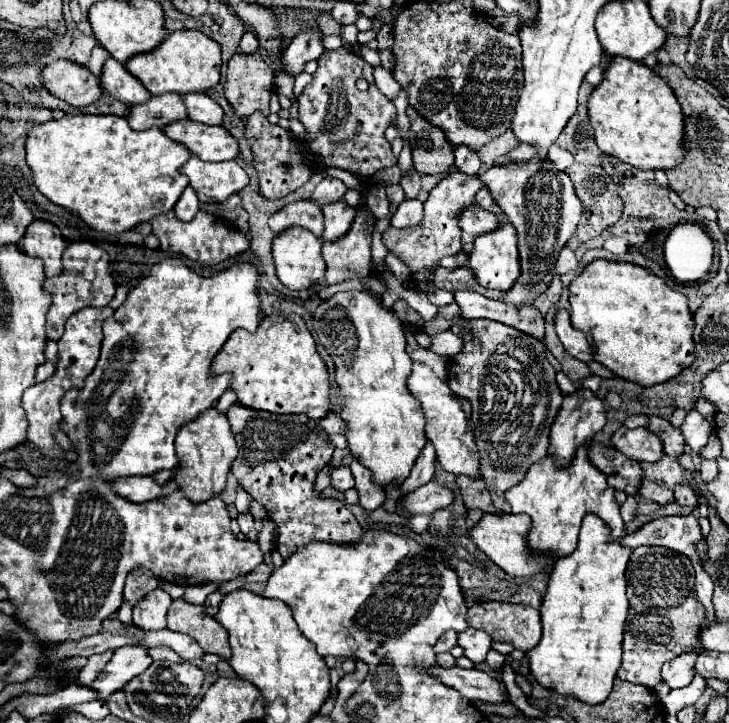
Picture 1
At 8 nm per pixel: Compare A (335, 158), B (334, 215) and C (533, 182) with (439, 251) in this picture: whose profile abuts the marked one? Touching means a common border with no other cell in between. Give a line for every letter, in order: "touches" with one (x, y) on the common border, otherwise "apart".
A: apart
B: apart
C: touches (480, 181)

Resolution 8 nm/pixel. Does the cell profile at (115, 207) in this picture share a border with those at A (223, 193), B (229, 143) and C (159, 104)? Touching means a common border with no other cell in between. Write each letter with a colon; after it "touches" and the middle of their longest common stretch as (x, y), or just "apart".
A: touches (182, 172)
B: touches (176, 141)
C: touches (141, 129)

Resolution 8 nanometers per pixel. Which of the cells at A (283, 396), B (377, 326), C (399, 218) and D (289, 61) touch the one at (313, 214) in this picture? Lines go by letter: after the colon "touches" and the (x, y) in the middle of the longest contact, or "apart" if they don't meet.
A: apart
B: apart
C: apart
D: apart

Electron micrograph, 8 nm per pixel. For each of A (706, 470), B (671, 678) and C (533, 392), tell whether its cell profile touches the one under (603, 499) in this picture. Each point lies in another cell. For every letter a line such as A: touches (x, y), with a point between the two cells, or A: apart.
A: apart
B: apart
C: touches (520, 482)

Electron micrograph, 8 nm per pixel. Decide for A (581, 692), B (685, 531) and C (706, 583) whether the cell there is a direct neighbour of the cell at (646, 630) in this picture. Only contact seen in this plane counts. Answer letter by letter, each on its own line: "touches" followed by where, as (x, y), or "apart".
A: touches (626, 614)
B: touches (665, 547)
C: touches (695, 594)

